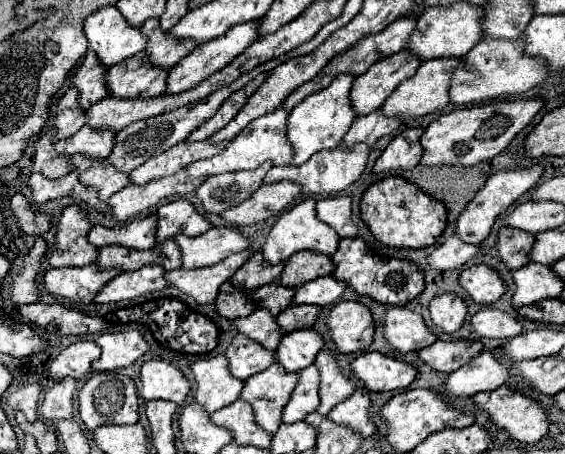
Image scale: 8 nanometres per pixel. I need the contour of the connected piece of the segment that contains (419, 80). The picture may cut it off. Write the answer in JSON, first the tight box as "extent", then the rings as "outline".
{"extent":[380,59,458,121],"outline":[[[430,59],[430,61],[424,61],[416,75],[402,81],[396,91],[386,99],[386,103],[380,107],[380,111],[386,115],[386,117],[402,117],[404,121],[406,119],[414,119],[414,117],[422,117],[422,115],[428,115],[428,113],[434,113],[434,111],[440,111],[444,105],[448,105],[448,87],[450,87],[450,75],[452,71],[458,67],[458,59]]]}

